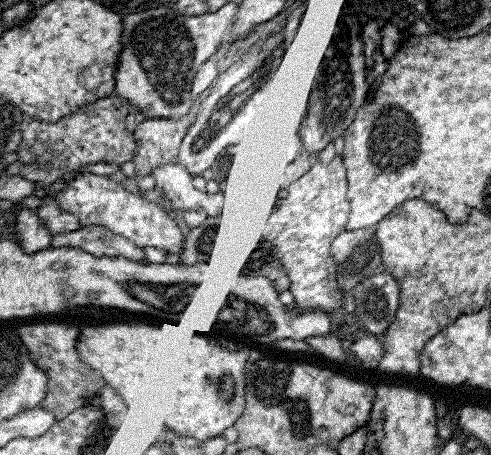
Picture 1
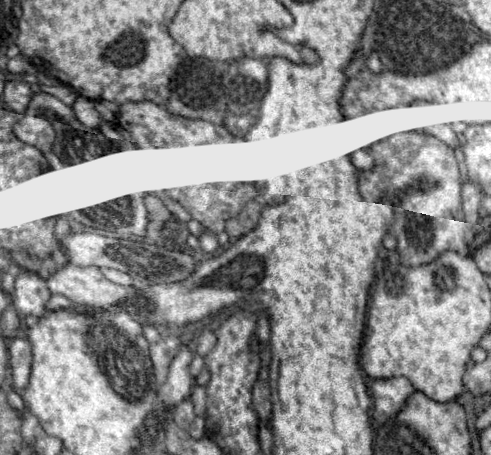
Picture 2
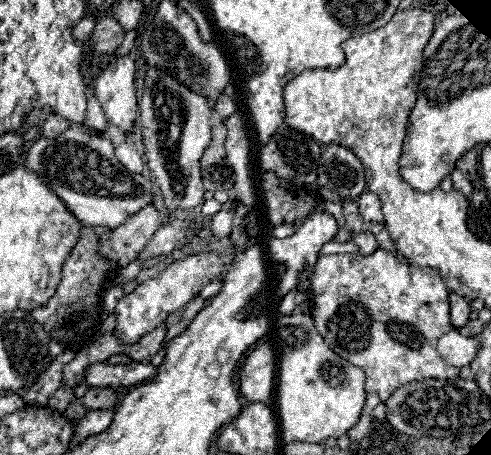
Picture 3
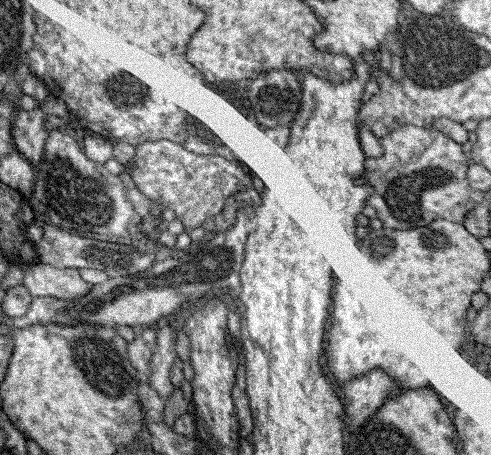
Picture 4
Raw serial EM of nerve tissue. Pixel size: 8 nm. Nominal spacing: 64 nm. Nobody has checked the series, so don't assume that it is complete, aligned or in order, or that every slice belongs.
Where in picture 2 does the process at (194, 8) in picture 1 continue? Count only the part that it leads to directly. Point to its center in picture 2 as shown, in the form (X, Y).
(31, 294)

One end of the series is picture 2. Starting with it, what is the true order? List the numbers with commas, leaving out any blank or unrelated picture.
2, 4, 3, 1

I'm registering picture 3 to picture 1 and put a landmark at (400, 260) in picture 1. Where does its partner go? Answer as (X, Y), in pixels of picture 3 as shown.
(328, 133)

